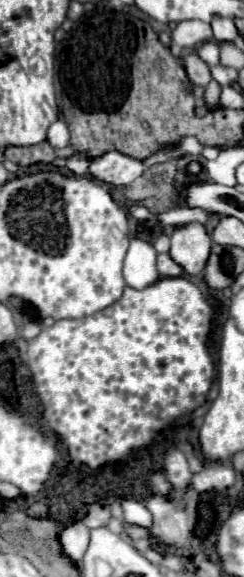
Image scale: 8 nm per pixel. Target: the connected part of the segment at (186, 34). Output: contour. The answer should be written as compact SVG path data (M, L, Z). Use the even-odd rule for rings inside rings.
M183 20L177 22L177 26L171 32L171 42L169 46L179 46L179 48L195 48L199 42L213 40L211 26L201 20Z

